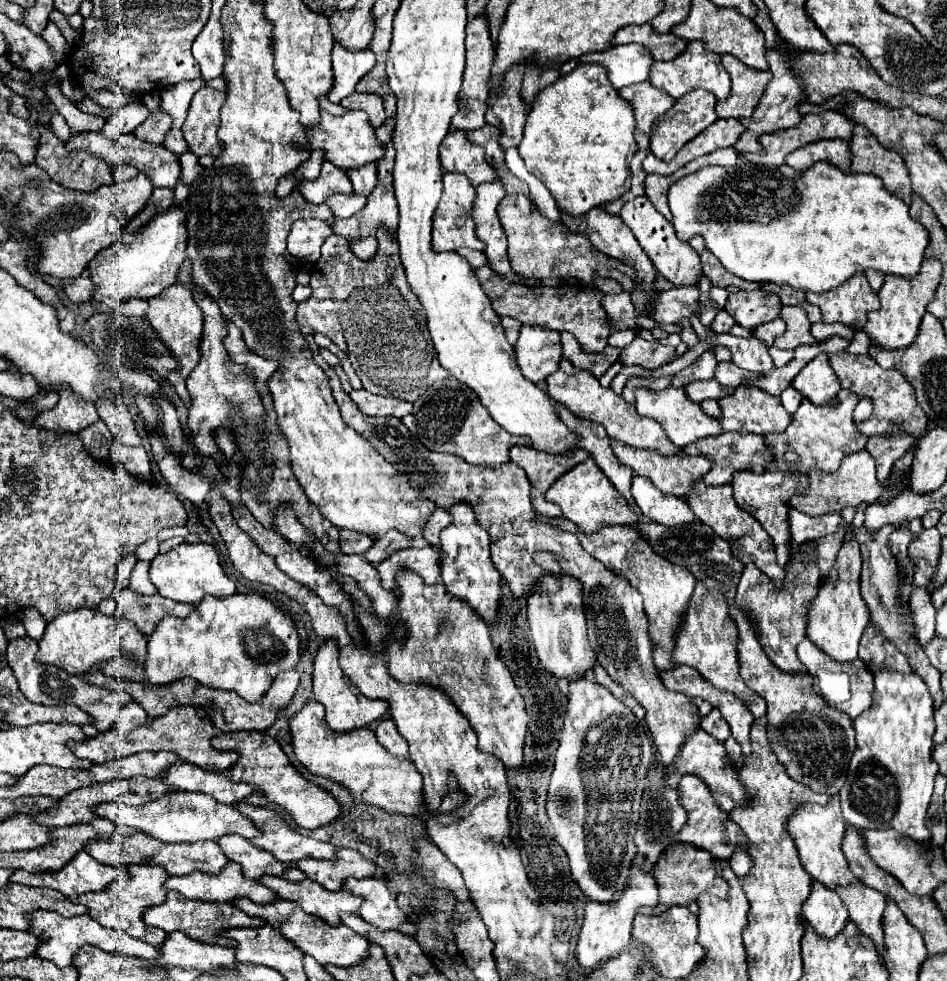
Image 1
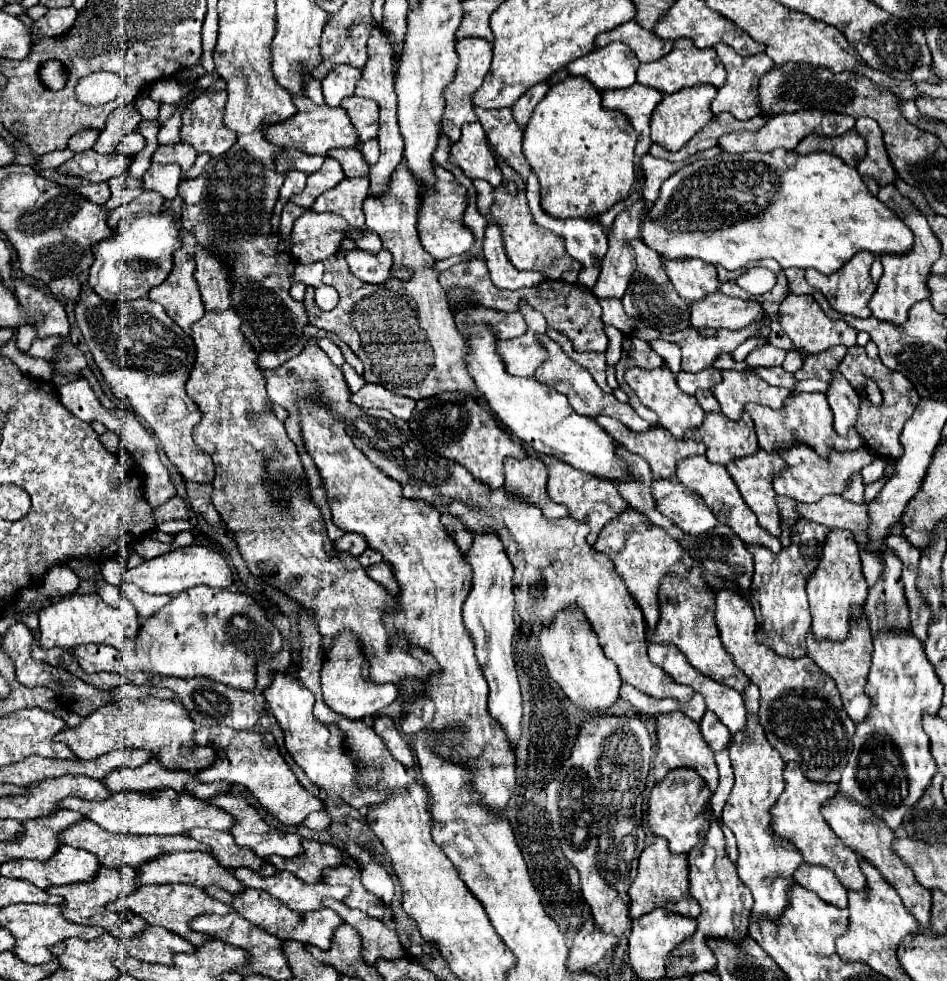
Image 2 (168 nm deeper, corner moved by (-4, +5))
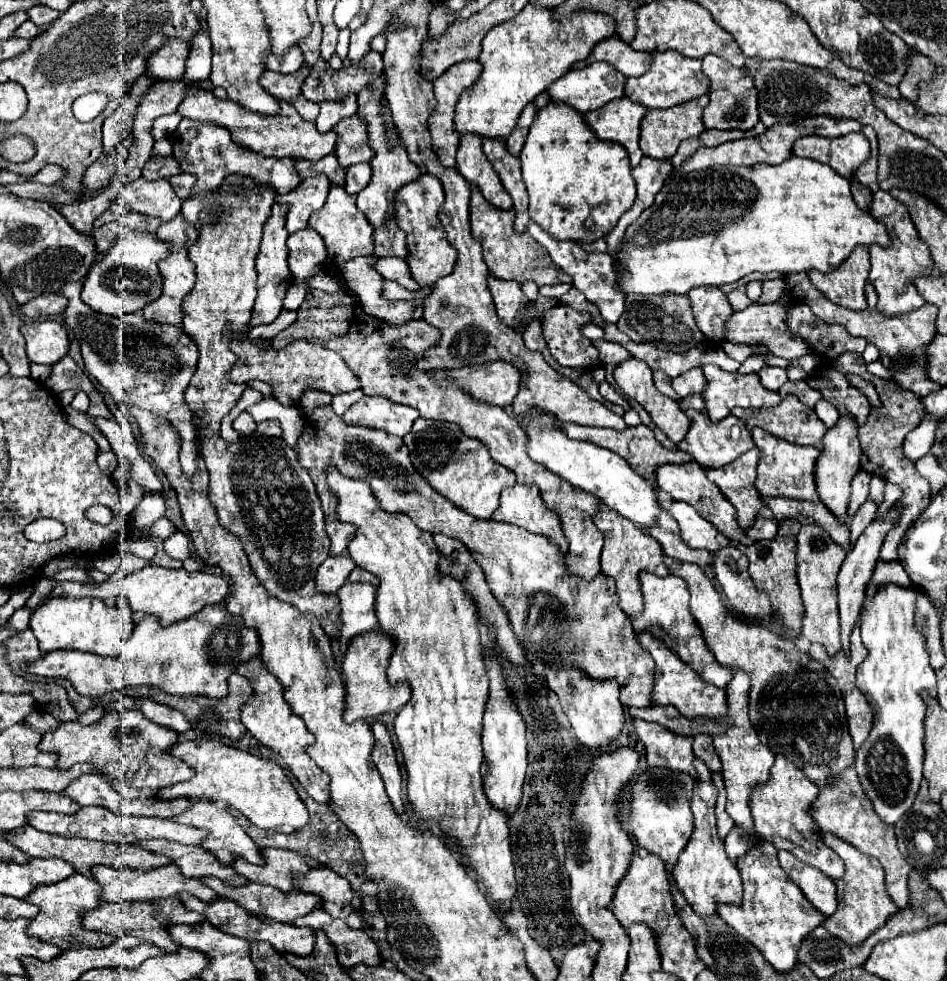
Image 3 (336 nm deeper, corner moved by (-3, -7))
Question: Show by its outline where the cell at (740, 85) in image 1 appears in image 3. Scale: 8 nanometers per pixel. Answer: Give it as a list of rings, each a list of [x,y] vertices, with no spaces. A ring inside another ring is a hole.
[[[707,54],[703,58],[703,72],[711,80],[709,104],[703,110],[705,128],[751,130],[759,122],[759,112],[757,112],[757,88],[755,88],[753,74],[749,72],[749,68],[735,68],[727,64],[723,58]]]

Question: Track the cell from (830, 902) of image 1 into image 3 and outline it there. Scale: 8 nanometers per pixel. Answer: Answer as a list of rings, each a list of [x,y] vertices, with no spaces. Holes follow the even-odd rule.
[[[779,852],[779,864],[789,880],[803,890],[807,900],[811,900],[819,912],[831,916],[837,910],[837,888],[831,878],[817,868],[803,864],[791,852]]]

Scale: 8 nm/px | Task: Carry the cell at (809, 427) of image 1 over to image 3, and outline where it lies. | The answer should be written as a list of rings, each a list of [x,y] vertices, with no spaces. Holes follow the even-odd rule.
[[[787,396],[781,400],[779,406],[775,408],[759,408],[759,410],[753,410],[753,408],[733,408],[731,410],[733,416],[741,418],[749,430],[753,430],[755,426],[757,428],[763,428],[767,432],[771,432],[773,436],[781,438],[781,440],[787,440],[791,444],[801,444],[801,446],[815,446],[815,448],[821,448],[823,446],[823,434],[827,432],[825,424],[817,418],[815,410],[809,408],[807,404],[803,404],[797,396]]]

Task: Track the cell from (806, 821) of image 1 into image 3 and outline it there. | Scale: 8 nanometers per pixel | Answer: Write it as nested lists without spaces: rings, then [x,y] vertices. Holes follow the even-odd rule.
[[[777,756],[775,764],[771,768],[771,780],[763,788],[755,788],[751,794],[751,816],[755,822],[755,832],[761,840],[773,844],[777,850],[787,850],[793,856],[797,856],[807,866],[819,868],[829,878],[843,878],[845,876],[845,864],[839,860],[839,856],[823,844],[819,836],[819,828],[815,820],[809,816],[809,804],[817,800],[819,788],[787,758]]]

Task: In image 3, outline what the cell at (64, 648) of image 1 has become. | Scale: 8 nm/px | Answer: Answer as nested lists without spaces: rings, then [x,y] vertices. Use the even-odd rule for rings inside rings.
[[[53,598],[33,610],[29,628],[45,654],[55,650],[79,650],[97,656],[119,656],[121,646],[133,634],[135,624],[131,618],[119,618],[117,608],[105,606],[99,598]]]

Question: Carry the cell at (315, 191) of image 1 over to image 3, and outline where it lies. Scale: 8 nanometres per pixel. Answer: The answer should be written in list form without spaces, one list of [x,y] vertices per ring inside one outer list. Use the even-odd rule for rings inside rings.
[[[313,176],[313,178],[305,178],[303,184],[295,188],[295,192],[275,198],[279,204],[289,204],[287,224],[285,224],[289,234],[305,228],[309,222],[309,216],[315,210],[323,208],[329,188],[331,188],[331,182],[327,180],[327,176]]]

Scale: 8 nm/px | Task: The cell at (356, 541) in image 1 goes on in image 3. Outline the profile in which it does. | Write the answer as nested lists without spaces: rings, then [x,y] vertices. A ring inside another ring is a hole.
[[[335,556],[335,558],[327,558],[319,570],[317,570],[317,586],[321,592],[337,592],[345,582],[349,572],[355,568],[357,564],[349,558],[349,556]]]

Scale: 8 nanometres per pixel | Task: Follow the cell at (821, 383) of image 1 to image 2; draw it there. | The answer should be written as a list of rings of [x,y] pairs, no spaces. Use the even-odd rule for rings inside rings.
[[[840,372],[832,374],[830,390],[826,396],[834,412],[834,430],[840,436],[846,436],[856,424],[856,416],[860,410],[860,398],[856,390],[850,386],[850,382]]]

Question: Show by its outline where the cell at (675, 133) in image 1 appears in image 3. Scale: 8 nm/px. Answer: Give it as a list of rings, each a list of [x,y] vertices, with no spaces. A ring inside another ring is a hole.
[[[699,96],[695,100],[689,100],[685,104],[679,104],[675,108],[665,108],[665,110],[647,110],[643,122],[641,122],[641,140],[639,146],[645,152],[645,156],[657,158],[657,160],[667,160],[671,156],[675,156],[679,144],[687,138],[695,138],[699,136],[705,126],[703,126],[703,110],[709,104],[707,96]]]

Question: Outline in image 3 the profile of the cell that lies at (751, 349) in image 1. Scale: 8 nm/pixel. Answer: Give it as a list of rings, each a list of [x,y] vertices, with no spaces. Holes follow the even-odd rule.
[[[761,368],[759,370],[759,378],[761,378],[761,384],[769,390],[779,390],[785,382],[787,382],[787,374],[785,374],[785,368]]]

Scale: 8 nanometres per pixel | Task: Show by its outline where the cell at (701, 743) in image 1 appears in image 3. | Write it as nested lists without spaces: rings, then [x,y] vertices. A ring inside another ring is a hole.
[[[633,720],[637,738],[645,744],[647,750],[647,764],[651,768],[671,768],[679,772],[687,772],[693,778],[697,778],[697,770],[693,766],[695,754],[693,754],[693,738],[679,736],[661,724],[645,722],[645,720]]]

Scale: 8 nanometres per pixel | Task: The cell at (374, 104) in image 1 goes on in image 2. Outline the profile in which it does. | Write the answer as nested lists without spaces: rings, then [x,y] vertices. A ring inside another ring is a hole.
[[[350,96],[350,98],[344,98],[340,106],[348,112],[348,116],[358,132],[360,144],[376,138],[376,134],[378,134],[378,106],[374,104],[374,100]]]

